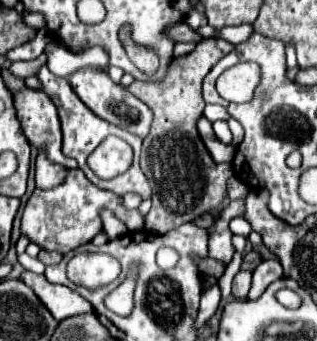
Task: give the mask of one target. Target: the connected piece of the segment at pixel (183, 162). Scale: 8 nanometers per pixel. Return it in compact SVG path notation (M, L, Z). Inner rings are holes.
M206 38L196 48L180 58L172 58L164 80L156 82L132 82L128 90L142 100L152 112L154 122L150 134L144 138L140 166L152 186L152 208L146 214L146 230L154 234L166 234L180 224L192 222L198 216L218 208L228 196L228 180L234 176L232 164L216 164L200 140L196 122L204 112L202 80L212 66L234 44L226 40Z

